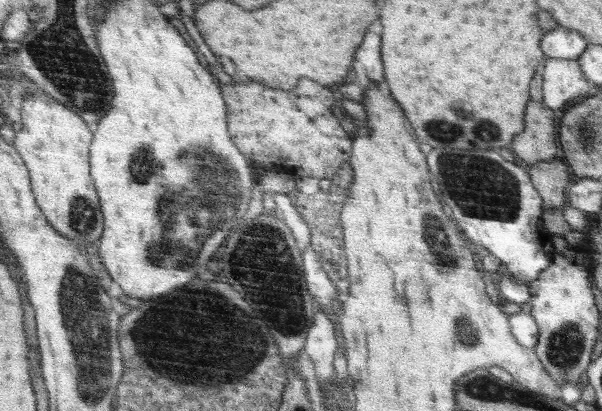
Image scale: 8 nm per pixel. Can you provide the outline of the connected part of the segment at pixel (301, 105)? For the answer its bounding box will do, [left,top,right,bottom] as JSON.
[222,79,357,180]

